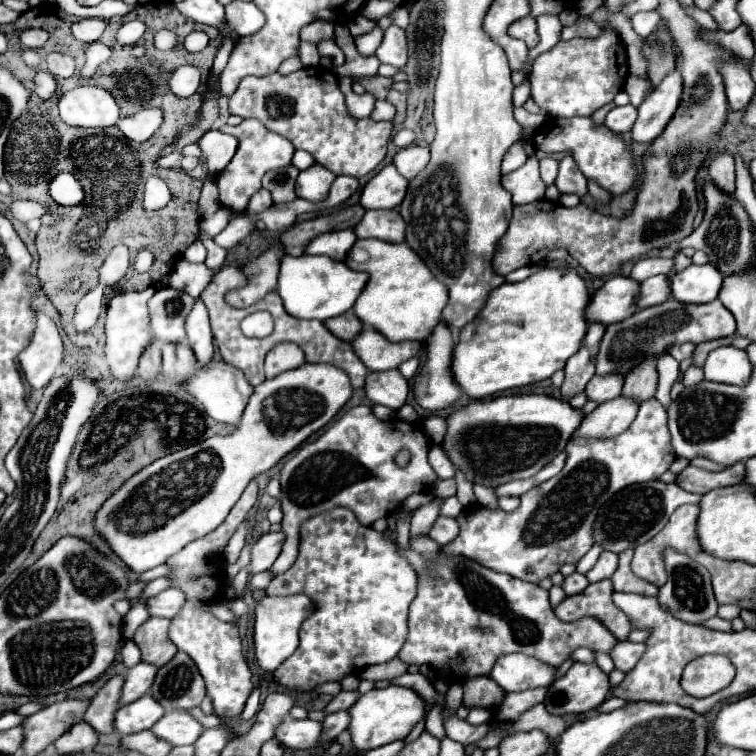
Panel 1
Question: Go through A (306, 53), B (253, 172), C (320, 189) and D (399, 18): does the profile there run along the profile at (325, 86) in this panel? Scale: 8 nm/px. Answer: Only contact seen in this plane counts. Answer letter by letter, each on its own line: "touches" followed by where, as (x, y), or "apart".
A: touches (311, 66)
B: touches (271, 131)
C: touches (327, 168)
D: apart

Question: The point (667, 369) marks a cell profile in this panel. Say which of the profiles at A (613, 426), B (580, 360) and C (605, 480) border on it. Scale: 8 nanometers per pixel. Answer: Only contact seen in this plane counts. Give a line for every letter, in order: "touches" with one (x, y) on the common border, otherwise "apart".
A: apart
B: apart
C: touches (660, 402)

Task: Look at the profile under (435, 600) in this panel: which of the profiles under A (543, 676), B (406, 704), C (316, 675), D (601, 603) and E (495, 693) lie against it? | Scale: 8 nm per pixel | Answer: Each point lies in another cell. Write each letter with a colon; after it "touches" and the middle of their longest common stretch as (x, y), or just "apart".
A: touches (525, 655)
B: apart
C: touches (413, 598)
D: touches (586, 617)
E: touches (474, 677)

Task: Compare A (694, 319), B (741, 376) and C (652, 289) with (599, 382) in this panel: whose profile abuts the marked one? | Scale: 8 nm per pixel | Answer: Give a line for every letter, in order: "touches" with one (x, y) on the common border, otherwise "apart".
A: touches (609, 372)
B: apart
C: apart

